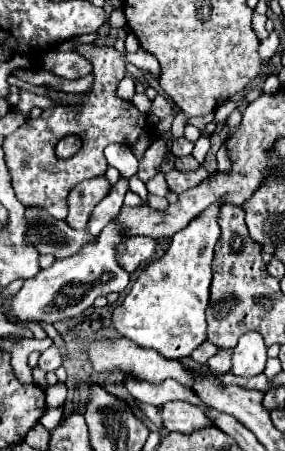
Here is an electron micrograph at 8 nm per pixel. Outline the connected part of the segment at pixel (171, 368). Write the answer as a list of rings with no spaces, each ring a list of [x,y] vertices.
[[[118,339],[118,341],[90,341],[90,349],[88,349],[88,355],[90,355],[90,361],[94,365],[94,369],[98,371],[106,371],[106,369],[120,369],[122,373],[132,373],[134,377],[138,379],[144,379],[144,381],[150,381],[152,385],[158,385],[162,383],[164,379],[172,377],[176,379],[178,383],[186,385],[186,387],[192,387],[194,383],[194,373],[190,369],[186,369],[180,361],[174,361],[174,359],[164,359],[158,351],[154,349],[144,349],[144,347],[138,347],[134,345],[130,339]]]

